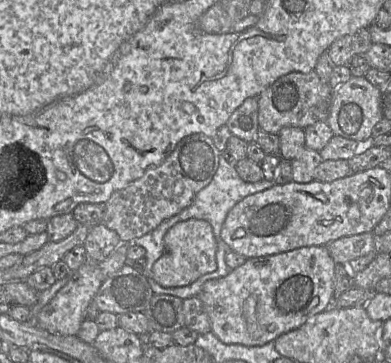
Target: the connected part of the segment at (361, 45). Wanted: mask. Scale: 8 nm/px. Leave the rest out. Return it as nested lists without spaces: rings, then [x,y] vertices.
[[[361,28],[335,40],[327,49],[327,53],[334,66],[347,66],[353,56],[366,54],[372,45],[368,28]]]

